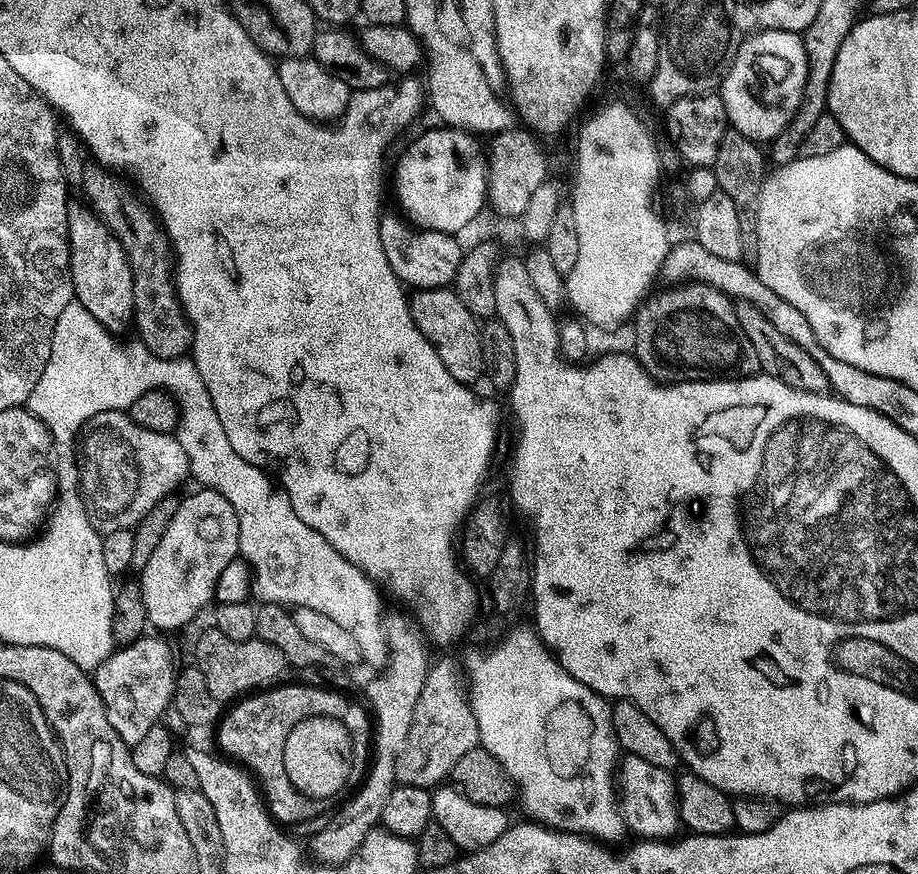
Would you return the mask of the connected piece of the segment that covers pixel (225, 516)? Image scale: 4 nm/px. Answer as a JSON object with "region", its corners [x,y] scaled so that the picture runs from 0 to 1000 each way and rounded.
{"region":[[[219,557],[214,562],[218,563],[196,572],[194,588],[185,593],[185,602],[181,605],[181,611],[176,611],[176,620],[172,620],[168,634],[163,634],[163,643],[159,643],[159,648],[150,654],[155,689],[159,689],[161,712],[167,720],[194,719],[198,714],[205,714],[212,700],[220,699],[227,690],[230,692],[235,681],[237,657],[242,657],[242,652],[246,652],[246,648],[258,640],[261,630],[261,608],[255,579],[251,579],[251,574],[246,574],[246,570],[242,570],[242,565],[231,558]]]}

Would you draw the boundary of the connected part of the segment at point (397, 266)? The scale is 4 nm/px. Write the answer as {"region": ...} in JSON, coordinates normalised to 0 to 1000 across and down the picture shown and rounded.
{"region":[[[419,241],[414,249],[416,286],[420,286],[420,300],[437,325],[449,332],[459,330],[486,330],[496,322],[501,303],[503,283],[490,265],[474,265],[467,261],[454,261],[439,246]]]}

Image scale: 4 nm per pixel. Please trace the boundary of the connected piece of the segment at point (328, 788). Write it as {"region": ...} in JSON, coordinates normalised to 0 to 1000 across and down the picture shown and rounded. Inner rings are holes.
{"region":[[[343,823],[331,824],[327,827],[325,836],[316,839],[312,844],[312,858],[309,859],[312,872],[312,887],[320,900],[340,915],[361,916],[365,906],[375,902],[375,888],[377,892],[377,880],[381,874],[381,851],[377,831],[369,828],[367,824]],[[350,838],[349,856],[336,856],[327,841],[344,842]]]}

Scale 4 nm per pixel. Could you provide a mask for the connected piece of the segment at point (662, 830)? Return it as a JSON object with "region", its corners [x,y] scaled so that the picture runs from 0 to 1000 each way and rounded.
{"region":[[[681,864],[673,874],[673,919],[685,953],[694,952],[694,958],[708,961],[727,961],[742,951],[741,929],[736,924],[736,892],[733,884],[721,876],[712,876],[694,865]]]}

